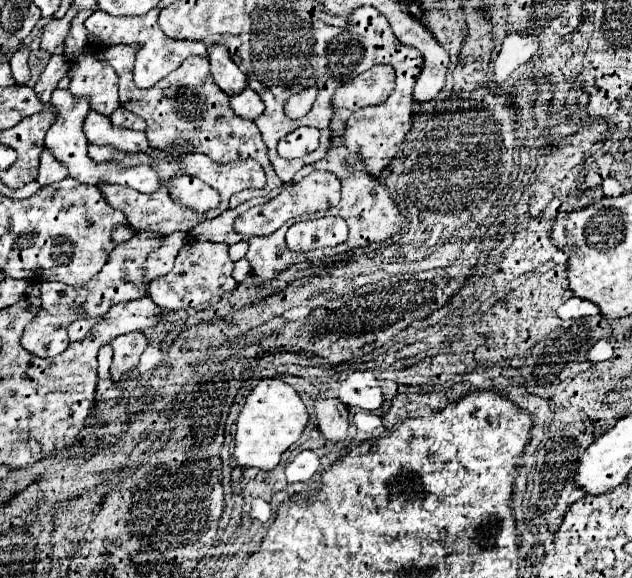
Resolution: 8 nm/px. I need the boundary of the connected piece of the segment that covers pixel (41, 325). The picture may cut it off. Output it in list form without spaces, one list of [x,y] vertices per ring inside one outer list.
[[[135,232],[135,236],[129,242],[117,246],[111,252],[111,258],[101,268],[101,272],[91,278],[91,282],[83,286],[67,286],[61,282],[41,282],[41,310],[45,310],[47,316],[35,316],[35,320],[25,326],[21,336],[21,346],[39,358],[57,356],[69,346],[67,328],[71,322],[79,318],[103,316],[113,304],[143,298],[145,296],[145,290],[141,284],[143,260],[147,260],[147,256],[153,250],[157,250],[161,244],[163,244],[163,236],[159,236],[157,232]]]

